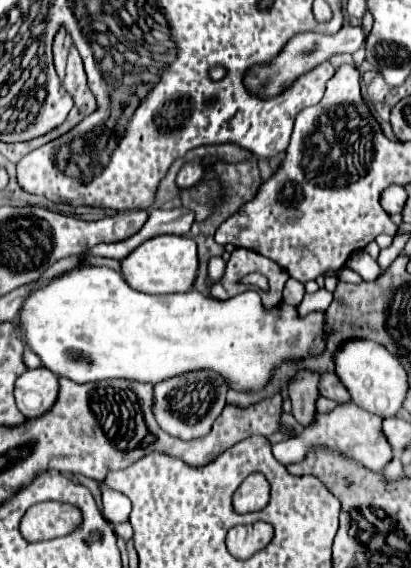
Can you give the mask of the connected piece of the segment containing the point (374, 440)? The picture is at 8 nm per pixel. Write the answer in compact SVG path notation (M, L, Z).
M345 402L345 404L337 404L331 412L327 414L315 414L311 426L307 426L301 436L297 438L289 438L289 440L283 440L279 444L273 446L273 456L281 462L281 464L297 464L305 458L307 450L311 446L329 446L357 462L361 462L363 466L367 466L369 470L383 470L385 464L393 458L393 450L387 442L387 438L383 436L383 430L381 430L381 418L367 412L367 410L361 410L357 404L353 402Z

